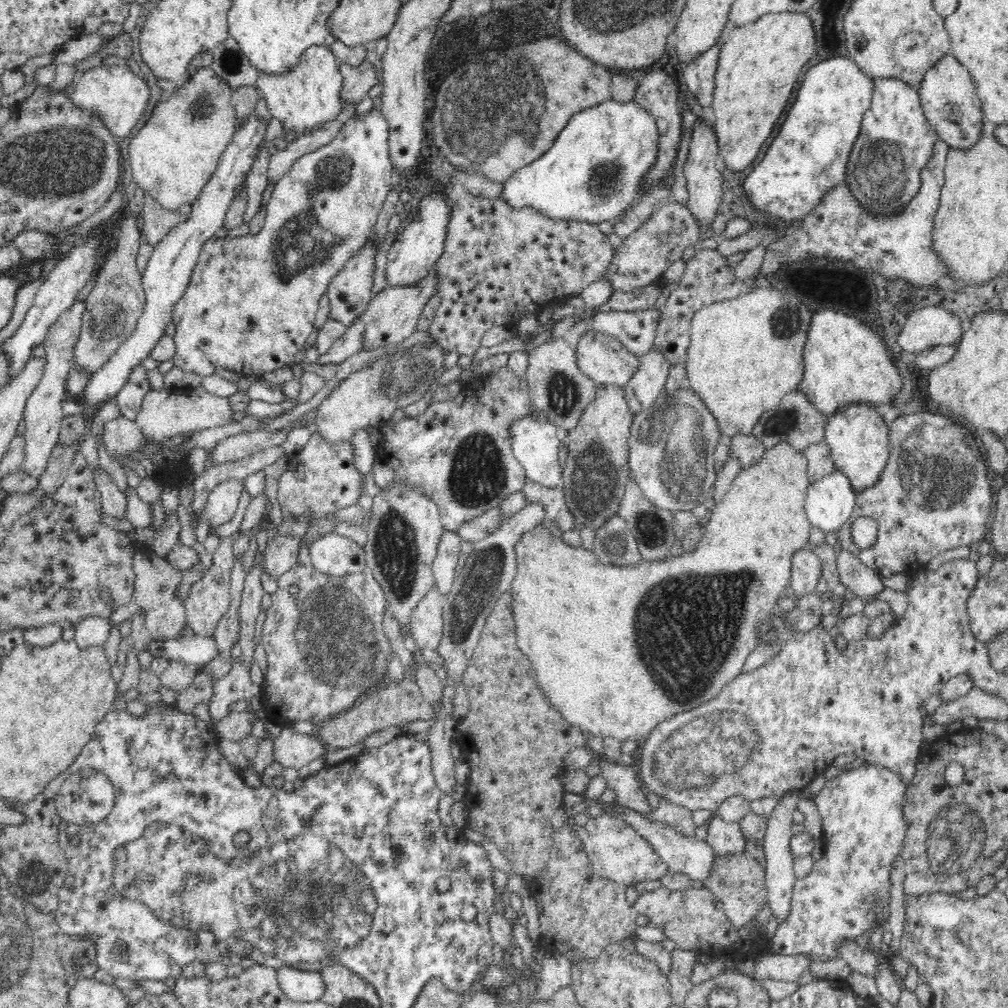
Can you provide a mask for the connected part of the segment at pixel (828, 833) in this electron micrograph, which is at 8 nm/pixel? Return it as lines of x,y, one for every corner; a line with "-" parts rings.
869,765
855,770
842,771
838,777
828,781
820,793
815,796
818,813
822,817
822,855
816,857
810,874
798,879
793,887
790,900
790,912
784,922
780,922
772,938
771,947
778,955
826,956
826,959
838,958
840,944
844,940
861,941
867,939
888,920
888,903
892,900
892,862
898,858
904,847
907,825
903,809
911,789
895,772

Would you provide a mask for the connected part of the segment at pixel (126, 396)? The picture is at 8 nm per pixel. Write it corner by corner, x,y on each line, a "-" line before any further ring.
136,366
126,384
122,386
122,390
116,394
114,398
116,404
120,408
121,414
128,420
134,421
140,410
142,409
143,397
152,390
150,381
148,381
148,373
141,366

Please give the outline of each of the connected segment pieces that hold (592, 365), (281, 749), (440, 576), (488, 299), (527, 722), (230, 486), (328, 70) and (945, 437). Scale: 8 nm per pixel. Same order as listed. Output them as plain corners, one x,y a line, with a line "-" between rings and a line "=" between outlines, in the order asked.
588,332
578,342
576,349
577,363
580,370
591,378
596,386
615,384
624,388
626,382
632,378
632,375
638,366
640,366
640,357
632,355
616,339
598,332
=
283,727
274,742
275,761
296,770
324,758
328,750
316,735
296,733
292,727
=
444,528
436,558
433,560
432,572
434,573
435,586
445,596
450,592
456,576
459,558
462,557
461,539
456,530
=
464,183
454,184
453,189
448,192
449,199
449,221
447,224
447,231
445,232
446,240
444,252
440,259
436,262
434,270
438,275
438,292
437,295
442,298
438,310
434,316
434,321
430,326
429,332
434,337
435,341
444,350
458,352
464,356
473,355
481,348
480,342
484,333
493,326
503,326
508,324
510,327
514,326
514,322
518,322
518,318
536,312
544,302
550,302
554,298
563,300
568,296
581,295
581,293
594,282
604,278
608,266
613,260
612,244
608,241
608,237
598,229
597,224
590,222
582,222
581,220
560,220
559,218
548,218
544,216
539,210
530,206
524,208
512,208
502,197
487,198
472,193
471,186
=
509,591
500,595
500,598
495,604
495,608
486,618
486,624
482,629
482,634
478,641
478,646
474,649
474,654
470,658
467,669
463,674
463,685
466,689
466,694
469,700
469,711
463,716
462,722
457,726
457,738
463,747
462,758
470,765
470,782
467,784
467,794
462,802
465,804
465,809
469,815
468,828
480,832
485,838
496,844
496,847
512,865
513,872
523,875
538,876
549,859
550,850
552,848
552,824
551,820
556,810
563,805
563,795
566,793
563,789
563,777
568,774
568,782
576,780
574,776
580,774
584,768
590,766
592,762
592,754
594,751
586,744
584,731
573,724
566,721
561,714
552,707
550,699
544,694
542,687
539,686
536,680
536,673
532,663
528,657
521,651
516,650
518,654
514,654
514,619
512,595
=
228,478
214,487
208,495
202,514
209,526
222,526
230,522
238,510
243,481
=
310,46
304,50
299,64
284,74
260,71
255,86
264,97
270,114
279,120
283,130
297,132
298,136
316,126
334,120
342,112
342,75
337,57
324,46
=
932,407
925,410
924,413
902,415
895,419
889,427
890,456
888,457
888,462
881,472
880,478
872,486
866,487
862,492
857,494
855,500
856,506
850,515
852,520
856,520
856,518
860,517
870,517
876,520
879,525
879,531
877,532
878,542
876,542
874,548
860,549
856,547
855,544
850,541
848,524
843,524
836,532
840,543
842,543
842,549
854,553
860,561
870,568
878,570
880,567
888,566
894,573
903,573
924,566
924,564
930,562
932,558
936,557
941,552
954,550
959,547
970,547
971,544
980,543
982,540
986,539
988,535
988,529
986,529
986,524
988,524
987,518
990,512
990,506
992,506
992,490
990,489
990,483
988,483
986,464
984,464
984,460
981,457
978,445
976,445
974,439
974,433
971,428
957,421
955,418
948,418
944,415
935,414

